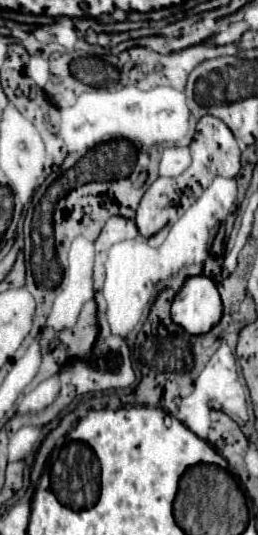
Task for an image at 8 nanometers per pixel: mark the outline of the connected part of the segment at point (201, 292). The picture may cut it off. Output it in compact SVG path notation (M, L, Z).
M207 276L187 278L171 306L171 318L189 334L205 334L221 320L223 304L215 282Z

